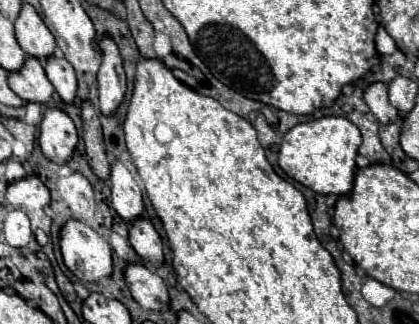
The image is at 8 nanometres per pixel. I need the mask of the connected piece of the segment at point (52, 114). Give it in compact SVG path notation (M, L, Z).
M60 108L46 110L42 122L40 122L40 148L44 156L48 156L56 164L64 164L79 141L76 124L70 120L70 116Z

